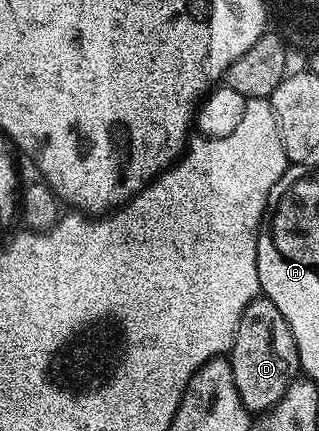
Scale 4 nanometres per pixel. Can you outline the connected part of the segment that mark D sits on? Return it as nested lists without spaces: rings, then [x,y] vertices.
[[[263,294],[251,301],[243,312],[243,318],[239,318],[239,330],[231,349],[231,363],[239,396],[251,414],[268,412],[279,402],[279,398],[283,398],[283,394],[287,394],[287,386],[298,379],[301,363],[291,326],[287,326],[287,318],[283,318],[279,306]]]

